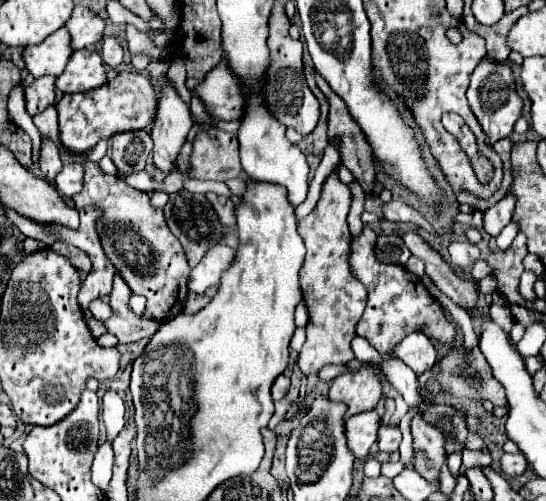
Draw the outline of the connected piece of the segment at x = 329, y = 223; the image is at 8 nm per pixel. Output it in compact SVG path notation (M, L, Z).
M335 172L323 184L321 198L315 210L299 222L299 236L305 242L307 254L299 274L303 300L309 308L307 340L297 356L297 368L303 374L317 374L325 364L347 364L353 358L351 340L355 338L355 326L367 304L365 286L351 274L351 234L347 230L347 212L351 206L351 192Z

